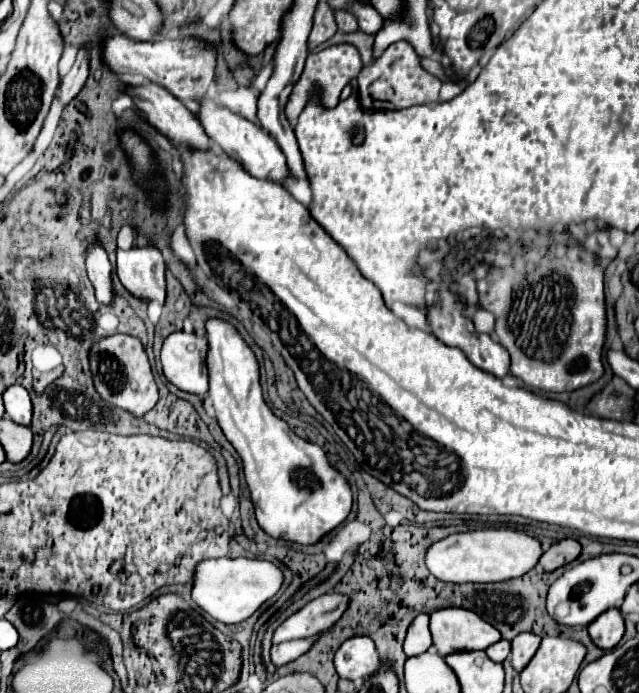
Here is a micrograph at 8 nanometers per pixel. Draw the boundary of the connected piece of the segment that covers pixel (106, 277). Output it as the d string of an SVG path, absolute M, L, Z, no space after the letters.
M94 242L88 250L88 260L86 260L86 268L88 268L88 276L90 282L96 290L96 296L100 298L100 302L110 304L114 298L114 290L112 290L112 266L108 262L108 256L104 252L104 248L100 246L100 242Z

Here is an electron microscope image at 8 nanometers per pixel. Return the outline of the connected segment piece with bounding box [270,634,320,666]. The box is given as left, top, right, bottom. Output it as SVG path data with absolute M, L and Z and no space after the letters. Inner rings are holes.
M318 634L316 636L308 636L308 638L300 638L300 640L288 640L288 642L280 642L272 646L272 662L276 666L284 666L296 658L300 658L302 654L306 654L316 642L318 642Z

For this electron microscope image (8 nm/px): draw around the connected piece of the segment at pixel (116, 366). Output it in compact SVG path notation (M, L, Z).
M116 334L100 340L90 350L90 368L98 394L116 408L124 408L134 416L144 416L158 402L158 386L142 342L134 336Z

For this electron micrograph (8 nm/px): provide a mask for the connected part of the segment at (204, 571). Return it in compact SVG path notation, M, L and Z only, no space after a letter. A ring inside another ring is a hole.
M214 558L198 564L192 588L192 600L212 618L224 624L238 624L250 618L266 600L270 600L284 582L282 570L268 560L250 558Z

